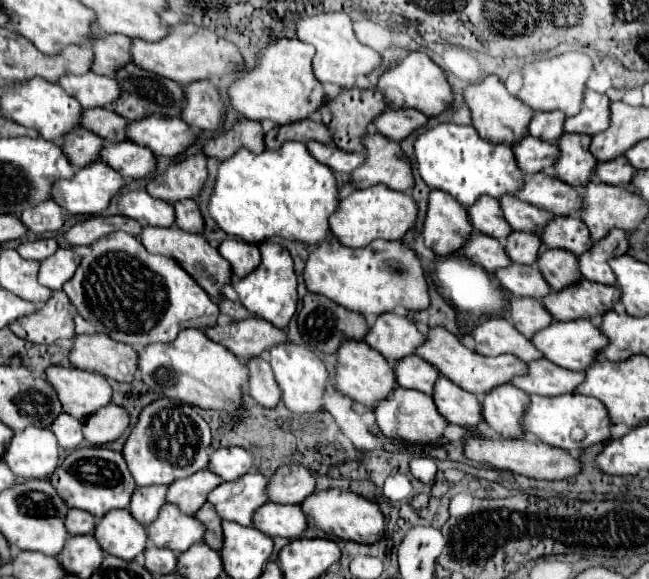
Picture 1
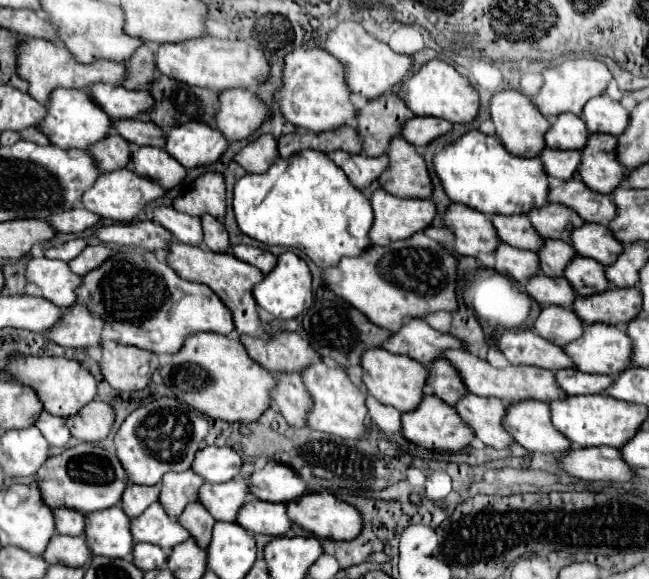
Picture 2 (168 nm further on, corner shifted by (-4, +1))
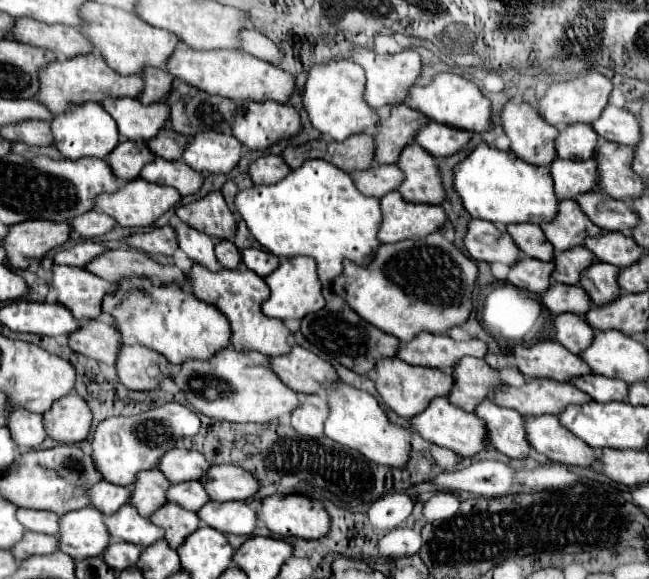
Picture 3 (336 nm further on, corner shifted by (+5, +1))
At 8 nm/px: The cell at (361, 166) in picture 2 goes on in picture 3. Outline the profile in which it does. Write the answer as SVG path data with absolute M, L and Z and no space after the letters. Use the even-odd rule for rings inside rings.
M375 165L367 171L351 173L351 179L363 195L381 199L383 195L399 187L399 183L403 181L403 171L397 165Z

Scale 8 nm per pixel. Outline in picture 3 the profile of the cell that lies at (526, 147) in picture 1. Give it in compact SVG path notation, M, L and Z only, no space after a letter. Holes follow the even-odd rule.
M555 159L551 163L551 177L555 181L555 193L561 199L575 199L577 195L595 191L595 159L571 161Z

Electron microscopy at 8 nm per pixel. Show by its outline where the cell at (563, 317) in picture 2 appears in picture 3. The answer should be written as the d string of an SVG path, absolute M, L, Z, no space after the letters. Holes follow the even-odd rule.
M573 313L557 315L553 325L555 325L555 341L559 341L565 349L569 349L575 355L583 353L591 345L591 339L595 335L591 325L583 317Z

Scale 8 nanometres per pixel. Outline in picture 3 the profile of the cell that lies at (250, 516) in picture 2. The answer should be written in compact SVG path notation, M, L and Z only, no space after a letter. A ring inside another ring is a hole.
M227 501L227 503L205 503L203 511L197 511L199 519L221 531L233 535L249 535L255 529L257 513L245 501Z

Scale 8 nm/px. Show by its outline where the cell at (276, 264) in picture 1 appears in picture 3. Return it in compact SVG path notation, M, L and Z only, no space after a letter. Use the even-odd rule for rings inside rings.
M295 257L281 259L281 265L265 277L271 287L271 297L263 303L263 313L275 319L303 319L309 313L315 313L325 307L325 299L321 293L321 283L317 277L317 263L311 257Z

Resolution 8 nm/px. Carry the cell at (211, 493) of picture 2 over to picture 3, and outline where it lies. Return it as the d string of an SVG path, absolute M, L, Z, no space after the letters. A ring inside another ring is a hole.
M199 481L171 485L171 491L167 491L167 499L171 503L179 503L183 509L189 509L189 511L199 511L209 501L209 497Z

